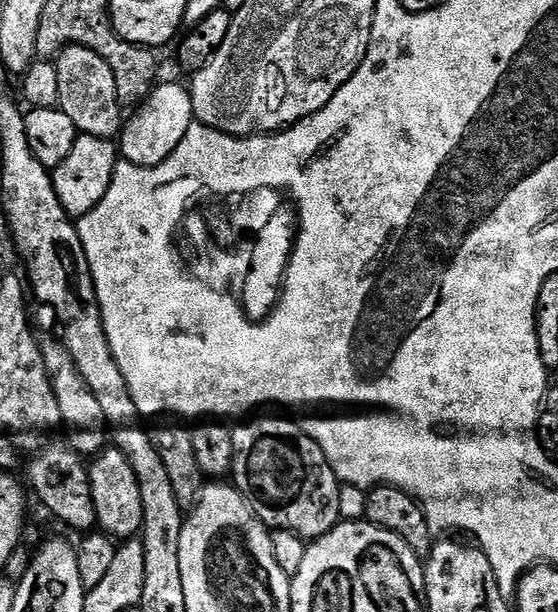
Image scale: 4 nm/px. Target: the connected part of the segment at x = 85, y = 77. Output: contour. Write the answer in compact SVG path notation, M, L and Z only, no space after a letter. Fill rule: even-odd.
M68 45L60 50L55 62L58 67L57 79L60 80L61 99L58 108L73 120L73 125L80 134L107 140L116 138L122 132L125 121L117 95L116 76L108 61L100 53L84 45Z

